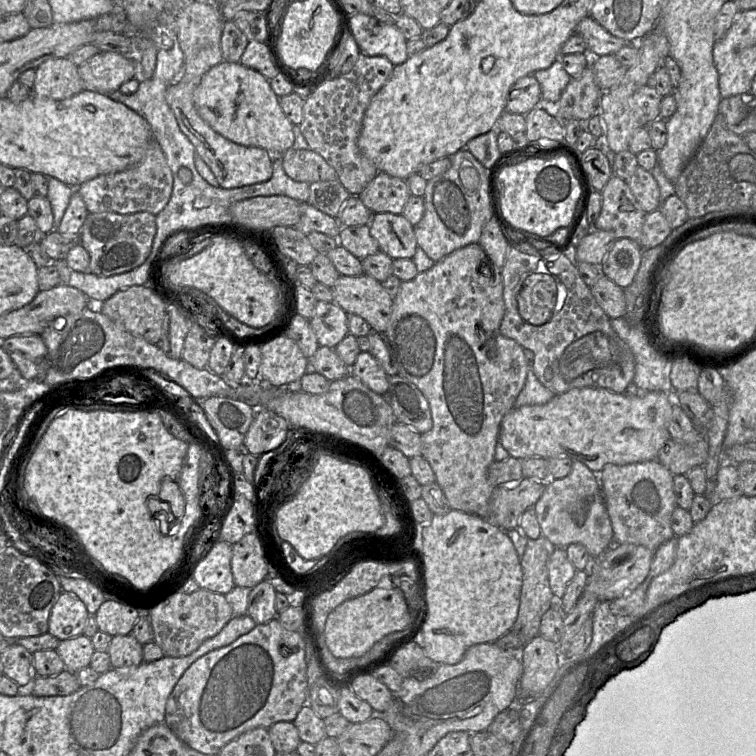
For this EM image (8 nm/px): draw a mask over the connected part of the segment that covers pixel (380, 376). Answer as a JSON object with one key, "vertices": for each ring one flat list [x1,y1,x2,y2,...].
{"vertices":[[360,351,350,374,379,395,385,395,388,388,388,375,369,352]]}

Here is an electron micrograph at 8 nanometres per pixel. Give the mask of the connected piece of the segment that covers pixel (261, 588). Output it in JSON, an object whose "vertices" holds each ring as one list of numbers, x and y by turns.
{"vertices":[[264,580,251,588,247,614,256,624,267,623,277,617,275,594,274,587]]}

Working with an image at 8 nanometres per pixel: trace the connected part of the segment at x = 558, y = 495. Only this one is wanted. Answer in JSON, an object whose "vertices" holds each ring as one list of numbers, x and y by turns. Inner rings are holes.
{"vertices":[[575,460,569,475,561,479,548,479,544,492,533,506,542,536,556,548,579,543,586,547,592,561,600,558,612,545,612,523,606,509,598,474]]}

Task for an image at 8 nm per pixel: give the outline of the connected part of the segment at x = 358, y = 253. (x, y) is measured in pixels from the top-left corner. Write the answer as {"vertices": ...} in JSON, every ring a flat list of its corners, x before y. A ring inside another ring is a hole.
{"vertices":[[369,225,342,226,338,243,359,260,380,251,378,242,370,234]]}

